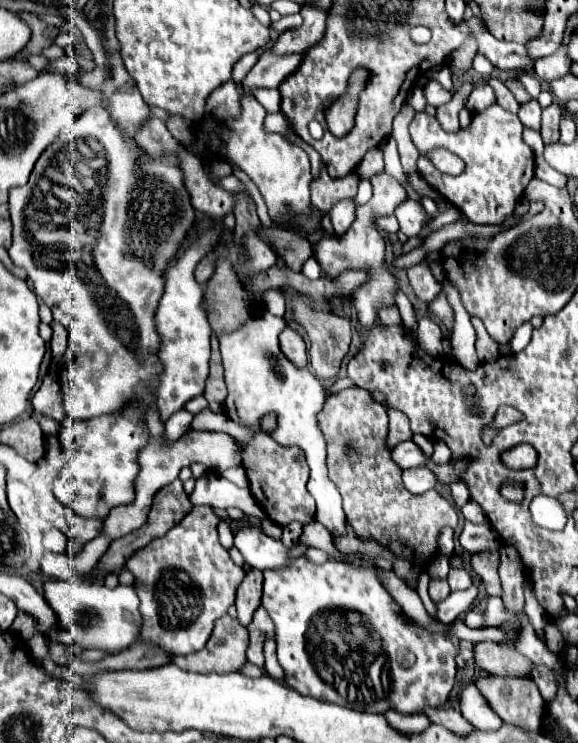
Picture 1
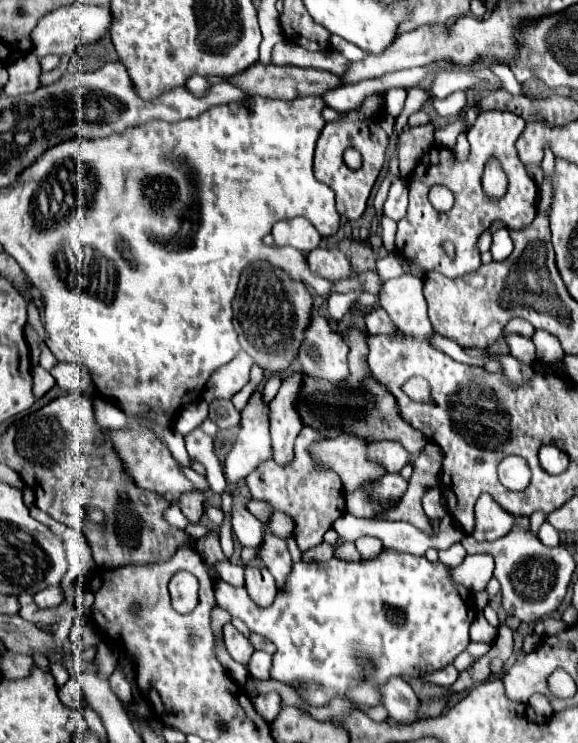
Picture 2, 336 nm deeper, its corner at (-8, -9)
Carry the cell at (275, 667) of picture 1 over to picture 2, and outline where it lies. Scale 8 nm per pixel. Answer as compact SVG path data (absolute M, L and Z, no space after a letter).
M254 651L252 659L248 663L248 671L256 679L270 679L270 667L272 667L272 655L264 653L264 651Z

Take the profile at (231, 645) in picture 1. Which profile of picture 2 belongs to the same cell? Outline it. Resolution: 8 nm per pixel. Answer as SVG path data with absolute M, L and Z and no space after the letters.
M226 623L224 625L224 641L226 641L226 649L232 655L232 659L242 663L242 665L248 665L248 661L250 661L250 657L254 653L254 647L248 641L248 637L244 637L230 623Z

